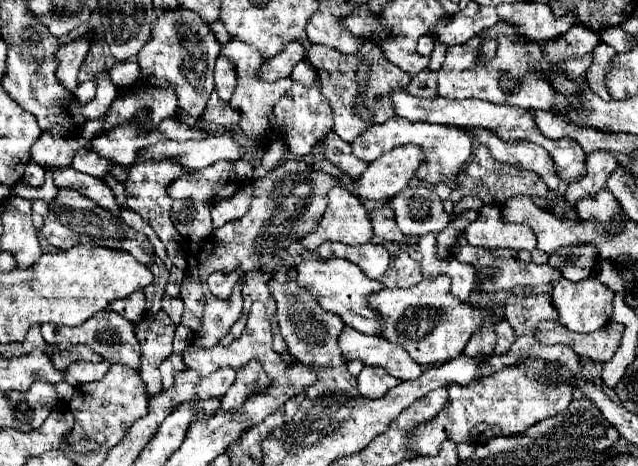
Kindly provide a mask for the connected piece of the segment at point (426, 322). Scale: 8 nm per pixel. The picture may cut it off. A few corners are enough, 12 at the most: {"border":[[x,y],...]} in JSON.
{"border":[[447,275],[383,287],[377,335],[421,365],[459,357],[499,319],[459,303]]}

